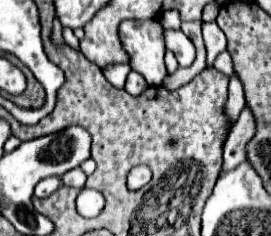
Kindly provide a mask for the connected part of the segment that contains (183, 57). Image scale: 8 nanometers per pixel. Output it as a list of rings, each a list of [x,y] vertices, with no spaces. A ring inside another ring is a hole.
[[[164,30],[164,44],[166,50],[174,52],[180,66],[190,66],[194,62],[196,56],[194,44],[190,42],[188,36],[184,36],[182,30]]]

